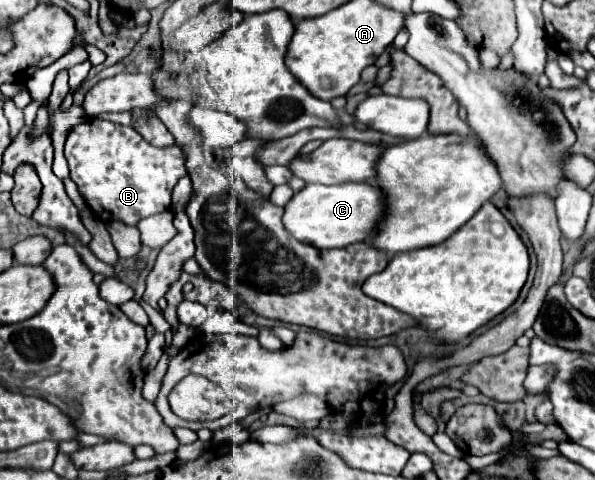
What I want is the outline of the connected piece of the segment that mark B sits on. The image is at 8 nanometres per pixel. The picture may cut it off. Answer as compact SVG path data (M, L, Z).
M100 118L86 120L72 130L72 136L66 140L66 160L82 198L102 222L120 220L124 224L136 224L146 216L168 210L172 188L184 176L180 146L156 148L132 126Z

